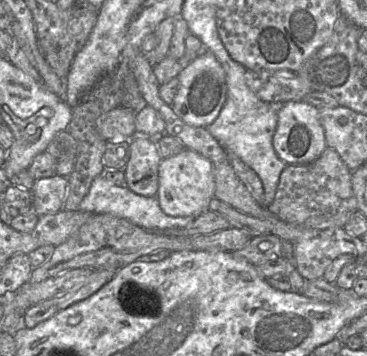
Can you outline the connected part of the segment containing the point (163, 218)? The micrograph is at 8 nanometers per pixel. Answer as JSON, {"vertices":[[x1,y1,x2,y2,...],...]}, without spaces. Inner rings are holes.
{"vertices":[[101,175,94,179,89,192,79,205,80,210,90,213,109,213,124,218,147,231,162,231,169,228,185,227,194,217,172,217,163,212,156,197,142,196,127,186,117,186]]}

